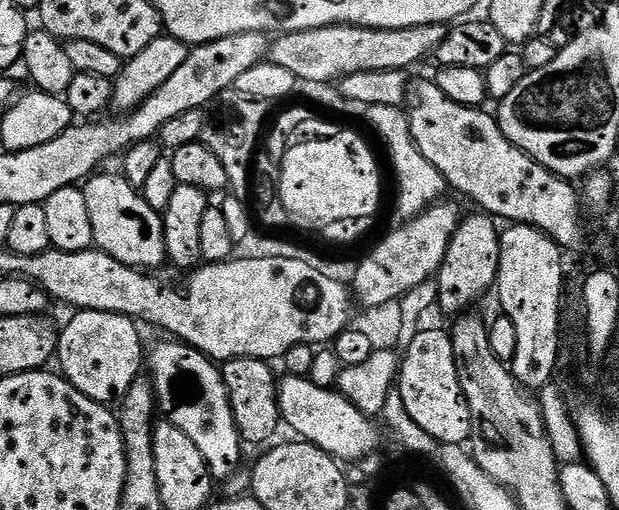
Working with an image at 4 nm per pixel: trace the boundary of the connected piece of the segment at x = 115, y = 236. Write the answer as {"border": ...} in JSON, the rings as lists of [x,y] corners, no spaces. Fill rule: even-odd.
{"border":[[[96,173],[82,184],[85,206],[89,209],[89,221],[93,225],[94,246],[109,257],[121,261],[126,267],[159,269],[168,262],[163,237],[163,216],[154,211],[142,194],[122,174]]]}

